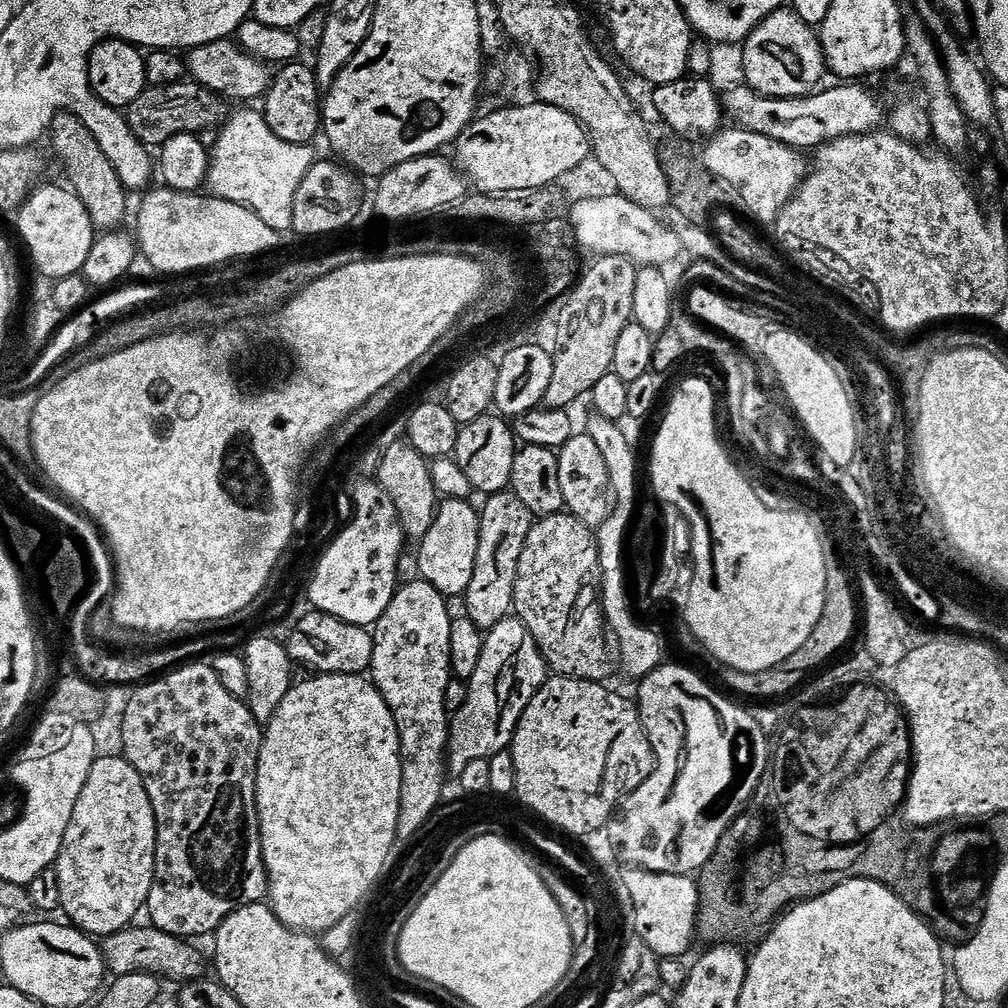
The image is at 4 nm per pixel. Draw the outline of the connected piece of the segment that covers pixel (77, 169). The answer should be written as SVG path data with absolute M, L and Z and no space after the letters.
M61 110L52 120L51 136L52 148L56 151L57 158L64 163L64 172L69 180L67 183L82 202L82 206L86 206L86 214L90 214L92 225L98 230L119 229L123 225L120 223L128 216L130 193L118 178L110 158L102 154L102 146L94 142L94 134L86 130L84 123L73 112Z

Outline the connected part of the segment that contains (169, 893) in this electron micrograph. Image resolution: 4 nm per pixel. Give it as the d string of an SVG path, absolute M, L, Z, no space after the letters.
M189 662L183 666L177 667L175 670L169 671L167 674L161 675L159 678L153 679L151 682L144 682L139 685L129 695L128 705L126 706L126 718L122 721L122 742L124 743L124 759L134 766L134 770L138 770L138 774L142 778L142 782L146 786L146 794L150 798L150 806L154 810L154 818L156 819L156 865L154 866L154 882L150 886L150 894L146 905L146 916L150 919L151 927L162 930L171 936L179 936L181 938L196 938L192 936L204 936L215 933L220 927L220 923L230 915L234 910L238 910L247 904L261 903L268 895L268 871L264 865L262 858L262 838L260 837L260 819L258 818L258 810L256 809L256 775L258 774L258 758L260 757L260 747L264 741L264 728L254 718L254 714L248 708L245 701L234 698L234 694L226 691L226 686L222 686L222 681L219 680L218 674L214 674L211 663L196 664L197 662Z

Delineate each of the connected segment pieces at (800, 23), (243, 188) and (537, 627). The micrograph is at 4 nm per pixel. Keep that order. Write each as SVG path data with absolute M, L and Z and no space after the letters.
M785 6L782 8L777 8L776 11L772 12L763 20L763 22L753 28L752 32L749 34L747 40L743 41L742 44L744 50L744 68L745 76L744 79L749 88L755 90L755 92L761 92L764 96L771 96L773 100L778 98L794 98L795 96L811 96L813 92L817 91L821 87L820 79L826 76L826 65L824 62L824 51L820 45L820 38L817 29L813 25L806 23L802 18L793 11L791 7Z
M233 111L220 128L218 142L210 151L207 191L218 199L244 204L273 230L287 233L292 226L294 194L318 159L314 149L307 144L282 142L282 138L266 126L259 111Z
M557 514L533 523L518 562L512 607L534 634L545 664L555 675L607 681L609 637L602 603L600 545L593 529L578 517Z

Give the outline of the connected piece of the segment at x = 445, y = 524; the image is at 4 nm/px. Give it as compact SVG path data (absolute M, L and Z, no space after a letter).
M444 500L437 507L436 517L426 538L418 544L420 553L416 556L416 564L420 567L419 575L446 598L463 597L470 586L470 578L474 578L474 558L478 558L480 513L470 505L468 500Z

